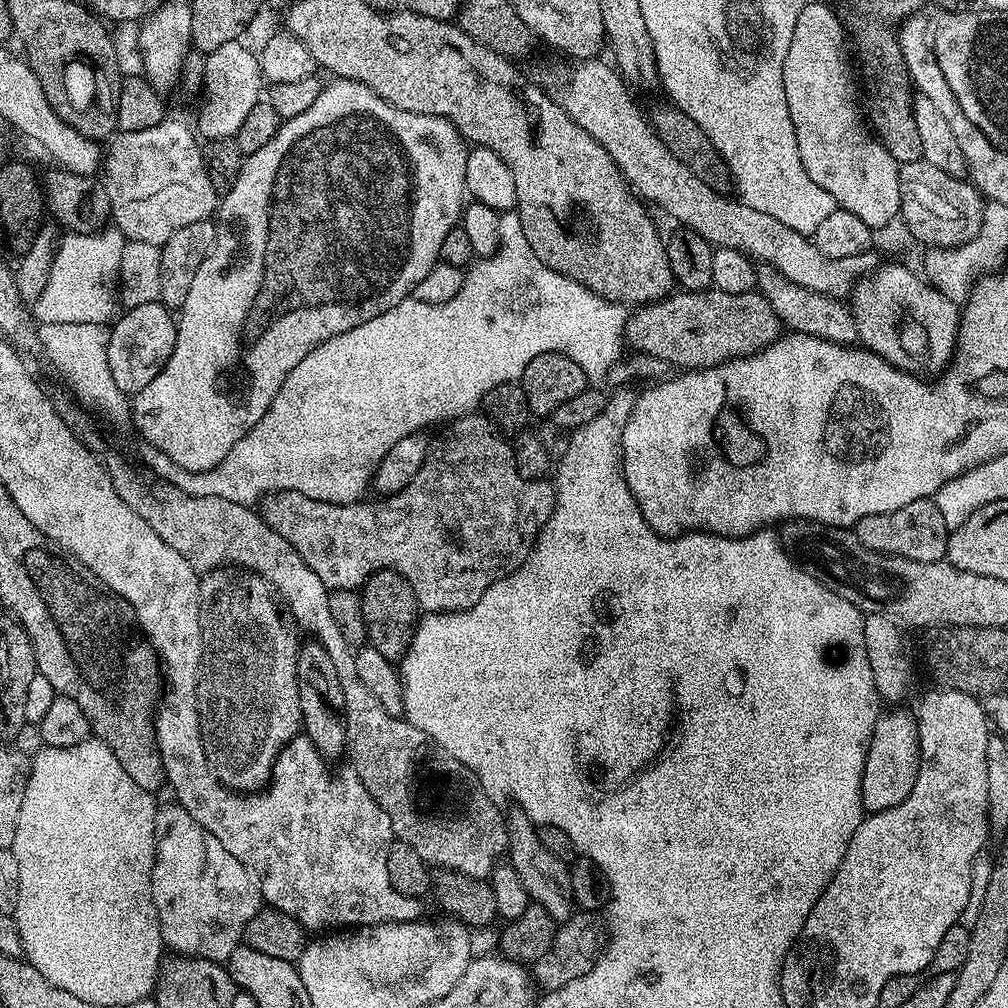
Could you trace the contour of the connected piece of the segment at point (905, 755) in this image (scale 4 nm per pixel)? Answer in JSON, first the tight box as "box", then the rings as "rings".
{"box":[862,711,920,814],"rings":[[[885,711],[877,720],[874,726],[874,734],[870,738],[870,746],[866,754],[866,762],[862,770],[862,806],[865,813],[871,814],[890,810],[890,806],[898,806],[914,790],[914,782],[918,778],[920,769],[920,735],[916,729],[916,718],[911,711],[909,712],[888,712]]]}

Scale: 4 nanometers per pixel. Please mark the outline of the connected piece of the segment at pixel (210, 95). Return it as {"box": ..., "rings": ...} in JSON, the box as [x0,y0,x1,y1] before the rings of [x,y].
{"box":[199,42,262,141],"rings":[[[226,42],[226,46],[218,46],[218,50],[207,53],[204,56],[204,101],[200,104],[199,135],[205,141],[235,137],[246,114],[250,114],[252,107],[262,98],[260,84],[262,85],[262,77],[257,53],[253,49],[251,52],[244,42]]]}

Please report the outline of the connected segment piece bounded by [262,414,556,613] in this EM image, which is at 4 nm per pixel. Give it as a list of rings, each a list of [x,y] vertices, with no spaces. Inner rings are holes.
[[[483,414],[460,416],[458,419],[451,421],[445,428],[448,429],[436,441],[434,439],[431,441],[418,474],[414,474],[412,481],[400,492],[393,492],[383,498],[376,498],[380,500],[372,500],[369,504],[364,504],[365,502],[331,504],[314,498],[306,498],[306,494],[301,492],[274,492],[263,501],[262,515],[264,520],[271,528],[278,530],[278,534],[282,534],[282,538],[286,538],[286,542],[290,542],[290,546],[294,546],[294,550],[300,555],[302,562],[306,562],[306,566],[310,566],[310,570],[314,570],[314,574],[318,574],[318,578],[322,578],[322,582],[329,590],[334,588],[359,589],[366,583],[369,576],[374,575],[375,572],[380,572],[384,568],[389,568],[408,579],[416,595],[416,603],[425,613],[461,612],[470,606],[474,606],[478,602],[478,598],[482,598],[482,594],[486,594],[486,590],[490,590],[490,586],[494,586],[494,582],[498,582],[509,572],[524,565],[524,561],[527,560],[529,554],[541,539],[544,524],[554,510],[556,490],[547,479],[527,480],[522,478],[522,474],[516,465],[514,450],[509,437],[497,428],[495,422],[489,416]]]

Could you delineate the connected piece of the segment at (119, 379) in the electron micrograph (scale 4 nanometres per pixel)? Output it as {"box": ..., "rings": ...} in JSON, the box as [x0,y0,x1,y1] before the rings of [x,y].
{"box":[108,302,176,394],"rings":[[[159,302],[134,306],[125,313],[111,325],[108,332],[109,366],[118,390],[135,394],[142,390],[142,386],[150,386],[150,382],[154,382],[170,358],[176,341],[176,320],[173,313]]]}

